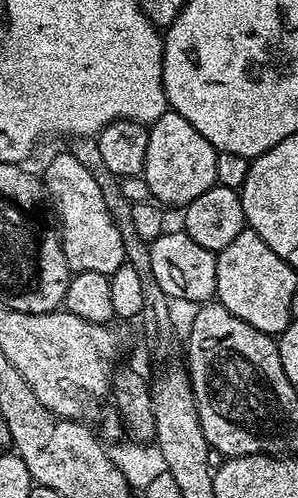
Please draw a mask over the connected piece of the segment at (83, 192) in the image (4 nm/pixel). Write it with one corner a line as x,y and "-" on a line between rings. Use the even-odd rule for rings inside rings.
69,153
56,155
48,163
48,172
42,175
46,184
46,195
56,206
60,237
64,240
64,252
69,272
93,271
113,275
125,263
122,239
118,227
107,212
105,198
99,185
75,157

